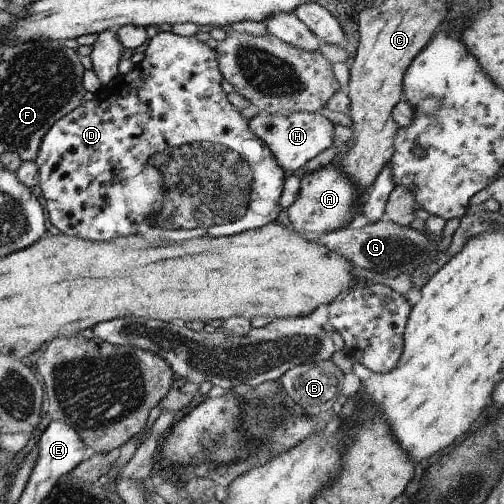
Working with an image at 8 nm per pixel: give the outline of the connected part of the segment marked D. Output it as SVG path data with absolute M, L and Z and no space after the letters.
M171 31L158 32L145 44L143 59L135 69L126 75L117 74L113 80L98 90L93 99L76 106L71 112L59 118L42 136L34 163L37 166L37 184L42 192L43 207L47 210L50 225L55 226L60 233L72 237L88 241L107 241L133 234L139 234L149 240L231 236L273 223L282 209L279 206L279 197L285 173L277 166L269 148L249 130L246 120L227 100L225 92L221 89L222 76L217 68L214 50L195 37L182 37Z

